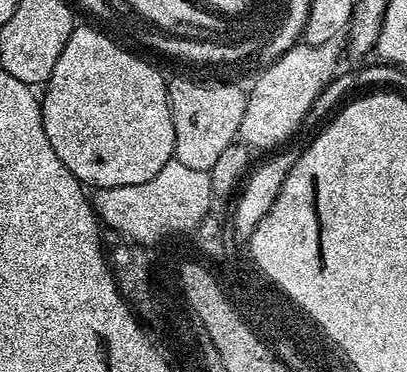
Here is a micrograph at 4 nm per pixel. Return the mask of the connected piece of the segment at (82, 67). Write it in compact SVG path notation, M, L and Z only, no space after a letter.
M78 25L71 32L67 40L67 48L63 48L63 56L59 56L59 64L55 64L55 72L51 72L48 82L43 87L43 97L40 99L41 115L43 116L43 128L47 132L47 140L51 140L51 148L55 148L55 156L67 164L67 168L76 176L82 184L89 188L121 186L121 185L139 185L153 176L167 162L174 157L175 148L175 124L171 116L169 107L169 88L166 75L161 75L155 67L149 62L144 62L134 51L124 51L123 48L113 50L109 42L105 42L105 37L101 35L100 29L92 30L89 26Z

